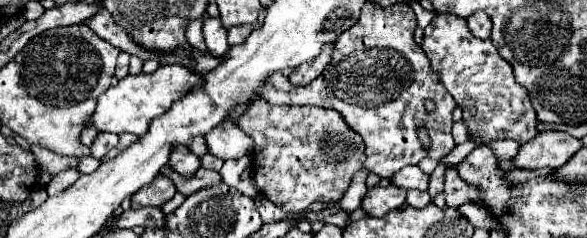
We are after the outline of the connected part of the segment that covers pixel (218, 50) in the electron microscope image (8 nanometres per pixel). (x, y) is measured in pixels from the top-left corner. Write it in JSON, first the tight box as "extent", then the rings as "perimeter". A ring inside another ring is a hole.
{"extent":[203,18,229,56],"perimeter":[[[207,18],[203,22],[203,38],[205,38],[209,54],[213,56],[223,56],[225,50],[229,50],[227,30],[221,26],[219,18]]]}

